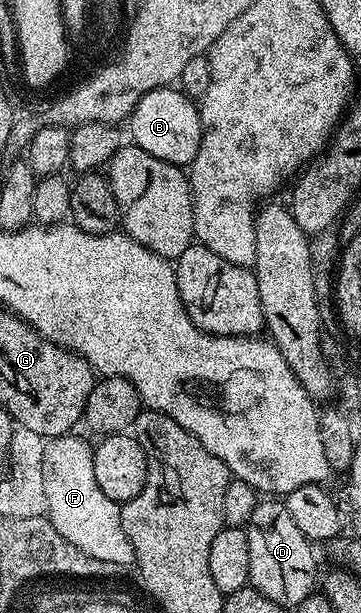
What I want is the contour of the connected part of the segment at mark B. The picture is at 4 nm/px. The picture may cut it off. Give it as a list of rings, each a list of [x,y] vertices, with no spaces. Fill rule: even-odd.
[[[180,87],[156,88],[139,98],[138,104],[127,119],[127,126],[136,147],[147,150],[147,154],[155,154],[155,158],[163,162],[188,166],[192,164],[199,150],[201,109],[198,101],[185,95]]]

